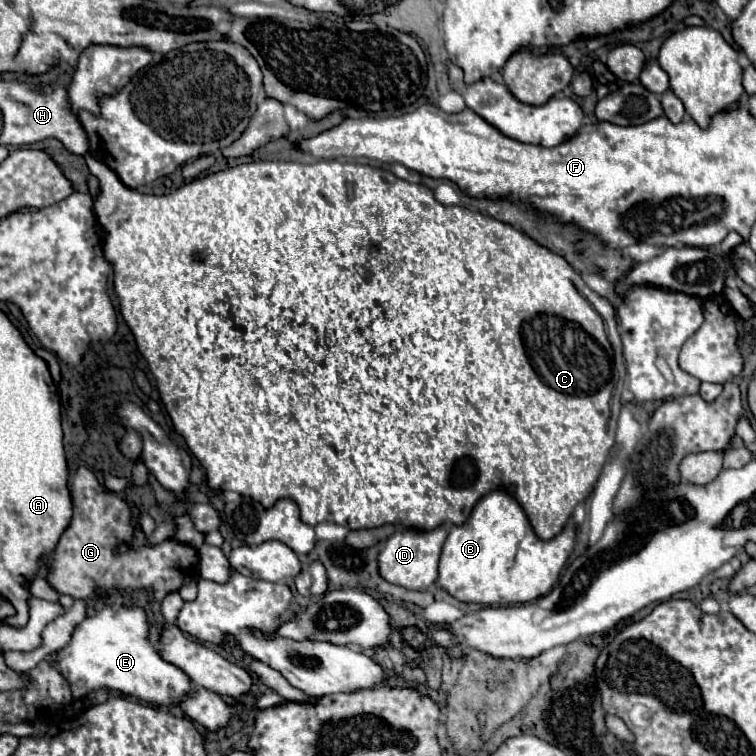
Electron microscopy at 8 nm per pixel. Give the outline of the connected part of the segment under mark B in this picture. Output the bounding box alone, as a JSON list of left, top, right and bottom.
[437,490,575,606]

